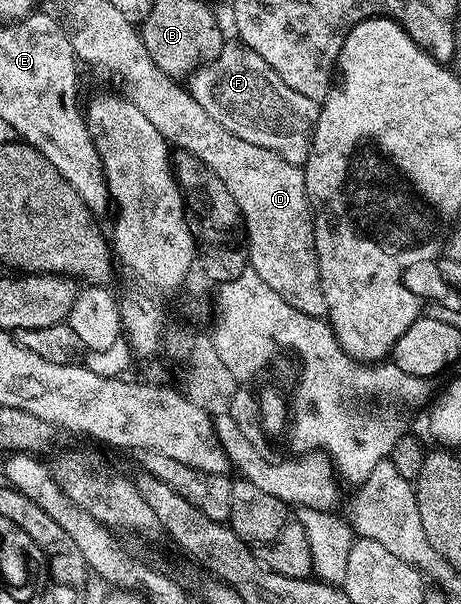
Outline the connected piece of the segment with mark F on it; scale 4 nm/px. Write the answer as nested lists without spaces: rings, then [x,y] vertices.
[[[242,43],[224,44],[221,55],[207,65],[196,69],[189,78],[189,91],[225,131],[265,147],[281,155],[289,163],[304,166],[311,150],[311,136],[315,134],[315,124],[319,118],[320,102],[309,99],[295,91],[247,45]]]

